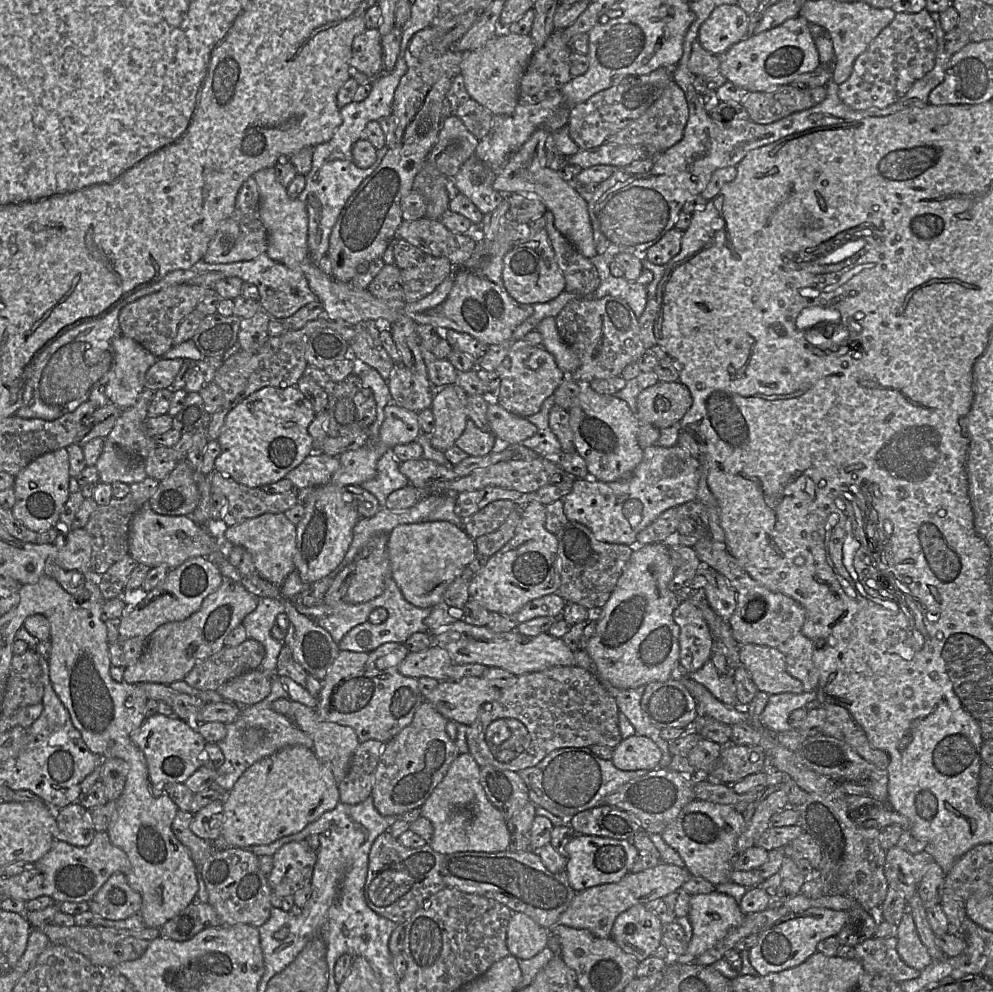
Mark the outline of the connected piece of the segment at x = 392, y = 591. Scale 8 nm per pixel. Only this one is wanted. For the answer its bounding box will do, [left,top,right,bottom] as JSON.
[295,577,432,652]

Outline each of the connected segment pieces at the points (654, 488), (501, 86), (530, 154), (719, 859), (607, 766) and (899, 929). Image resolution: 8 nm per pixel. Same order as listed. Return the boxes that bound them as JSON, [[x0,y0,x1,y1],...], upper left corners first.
[[561,445,700,546],[461,28,535,115],[493,128,597,259],[661,800,744,885],[518,747,647,826],[896,910,933,971]]

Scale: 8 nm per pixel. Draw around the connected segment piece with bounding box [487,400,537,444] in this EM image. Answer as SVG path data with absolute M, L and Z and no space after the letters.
M493 400L489 402L487 418L499 443L519 444L537 433L537 427L528 419L508 412Z

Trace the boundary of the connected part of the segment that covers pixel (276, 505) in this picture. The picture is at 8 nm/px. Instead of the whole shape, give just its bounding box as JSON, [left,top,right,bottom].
[211,471,298,527]

